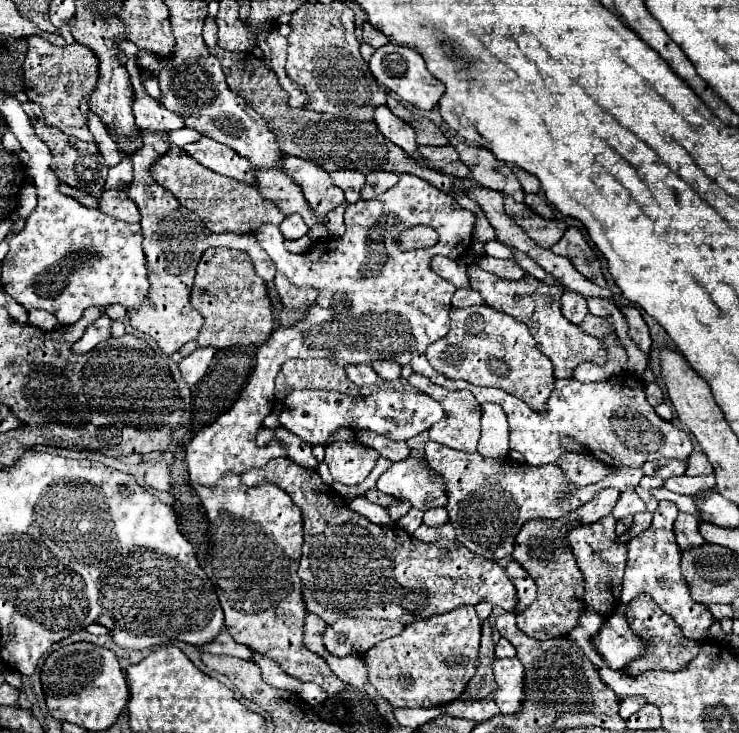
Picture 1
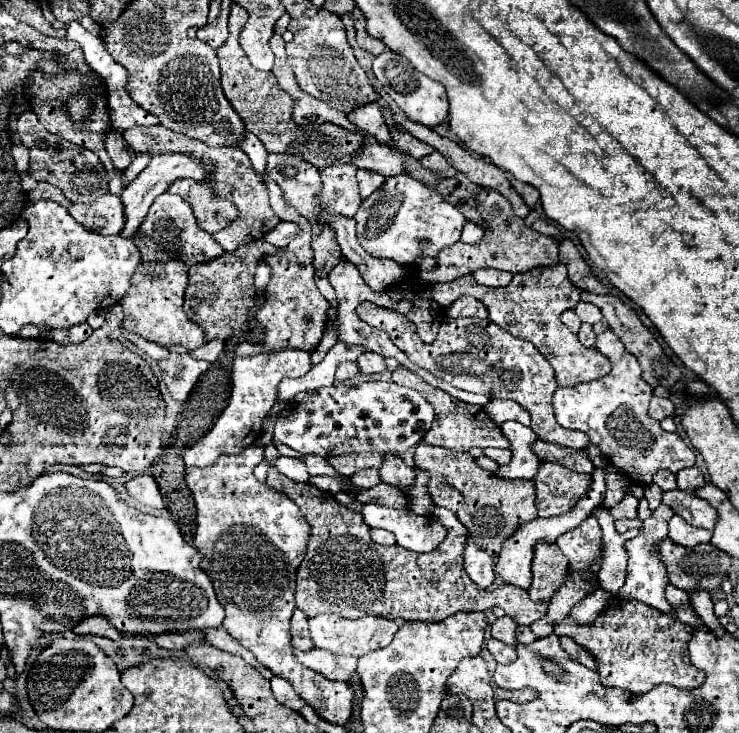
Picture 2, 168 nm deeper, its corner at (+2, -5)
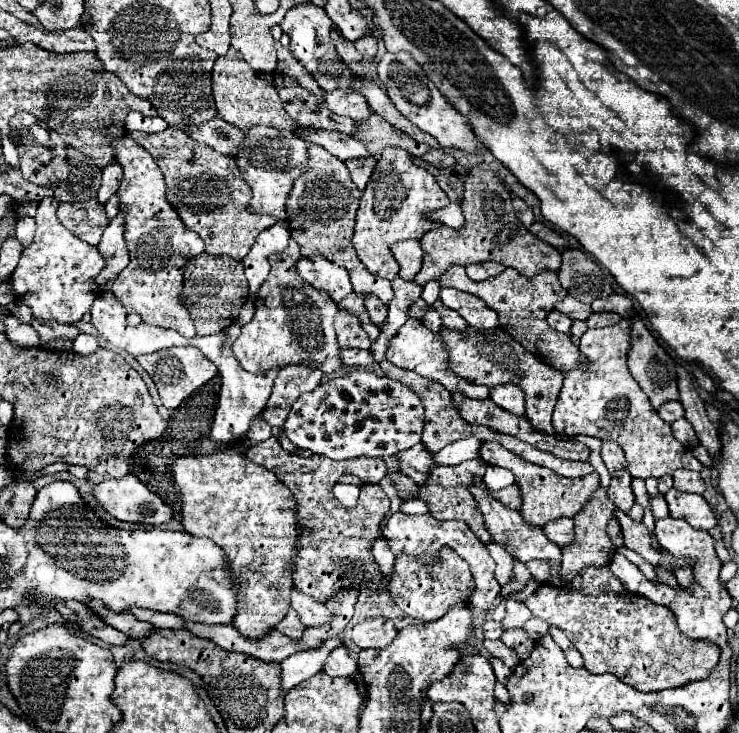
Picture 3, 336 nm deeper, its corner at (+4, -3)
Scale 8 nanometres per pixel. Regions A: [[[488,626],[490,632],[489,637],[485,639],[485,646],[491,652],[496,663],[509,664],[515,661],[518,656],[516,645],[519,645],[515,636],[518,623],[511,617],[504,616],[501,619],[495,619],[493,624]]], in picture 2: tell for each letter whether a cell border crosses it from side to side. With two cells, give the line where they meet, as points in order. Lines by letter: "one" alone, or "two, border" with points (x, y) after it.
A: two, border (489, 637), (494, 637), (515, 647)

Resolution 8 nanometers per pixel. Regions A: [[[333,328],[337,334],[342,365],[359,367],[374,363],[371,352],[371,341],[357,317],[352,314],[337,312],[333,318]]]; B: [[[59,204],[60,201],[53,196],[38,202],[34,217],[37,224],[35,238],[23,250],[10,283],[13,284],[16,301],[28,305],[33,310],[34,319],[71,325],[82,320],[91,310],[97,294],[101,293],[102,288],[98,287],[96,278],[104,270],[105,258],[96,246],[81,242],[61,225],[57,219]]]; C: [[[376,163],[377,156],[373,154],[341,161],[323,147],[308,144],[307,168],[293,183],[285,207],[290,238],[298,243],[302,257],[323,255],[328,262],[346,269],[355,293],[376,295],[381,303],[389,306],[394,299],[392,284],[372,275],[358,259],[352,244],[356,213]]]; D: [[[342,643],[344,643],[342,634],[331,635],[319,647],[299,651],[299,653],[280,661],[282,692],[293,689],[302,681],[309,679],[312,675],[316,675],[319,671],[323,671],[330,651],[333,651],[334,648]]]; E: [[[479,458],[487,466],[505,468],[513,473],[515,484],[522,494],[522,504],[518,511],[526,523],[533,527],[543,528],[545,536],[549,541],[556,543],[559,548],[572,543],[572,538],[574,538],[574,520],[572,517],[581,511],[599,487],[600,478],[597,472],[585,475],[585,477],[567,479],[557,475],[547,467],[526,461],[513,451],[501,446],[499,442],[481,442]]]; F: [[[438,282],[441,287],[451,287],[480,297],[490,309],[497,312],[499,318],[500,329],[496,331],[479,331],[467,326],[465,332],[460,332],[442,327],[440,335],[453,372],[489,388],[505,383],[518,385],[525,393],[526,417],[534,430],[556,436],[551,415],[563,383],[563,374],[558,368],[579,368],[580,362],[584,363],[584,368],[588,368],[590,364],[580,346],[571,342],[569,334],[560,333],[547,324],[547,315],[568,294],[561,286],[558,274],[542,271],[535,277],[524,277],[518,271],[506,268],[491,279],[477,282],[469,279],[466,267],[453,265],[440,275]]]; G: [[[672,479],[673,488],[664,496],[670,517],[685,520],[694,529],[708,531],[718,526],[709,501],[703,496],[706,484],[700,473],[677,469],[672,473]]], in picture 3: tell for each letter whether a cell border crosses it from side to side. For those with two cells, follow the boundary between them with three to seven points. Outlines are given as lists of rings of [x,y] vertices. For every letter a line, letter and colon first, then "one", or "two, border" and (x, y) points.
A: two, border (340, 349), (352, 347), (367, 350)
B: one
C: two, border (344, 161), (351, 180), (363, 191)
D: one
E: two, border (571, 518), (561, 517), (552, 519), (543, 528)
F: two, border (500, 328), (519, 341), (531, 353), (557, 368)
G: two, border (673, 488), (688, 492), (702, 495)

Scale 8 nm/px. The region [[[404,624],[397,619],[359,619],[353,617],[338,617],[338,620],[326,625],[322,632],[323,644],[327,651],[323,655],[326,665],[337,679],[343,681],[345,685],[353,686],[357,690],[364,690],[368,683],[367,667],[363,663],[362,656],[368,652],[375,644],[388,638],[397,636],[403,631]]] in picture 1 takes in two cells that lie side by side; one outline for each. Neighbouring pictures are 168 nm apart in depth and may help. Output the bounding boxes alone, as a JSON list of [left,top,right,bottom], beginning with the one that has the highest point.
[[322,617,404,657],[322,653,368,690]]

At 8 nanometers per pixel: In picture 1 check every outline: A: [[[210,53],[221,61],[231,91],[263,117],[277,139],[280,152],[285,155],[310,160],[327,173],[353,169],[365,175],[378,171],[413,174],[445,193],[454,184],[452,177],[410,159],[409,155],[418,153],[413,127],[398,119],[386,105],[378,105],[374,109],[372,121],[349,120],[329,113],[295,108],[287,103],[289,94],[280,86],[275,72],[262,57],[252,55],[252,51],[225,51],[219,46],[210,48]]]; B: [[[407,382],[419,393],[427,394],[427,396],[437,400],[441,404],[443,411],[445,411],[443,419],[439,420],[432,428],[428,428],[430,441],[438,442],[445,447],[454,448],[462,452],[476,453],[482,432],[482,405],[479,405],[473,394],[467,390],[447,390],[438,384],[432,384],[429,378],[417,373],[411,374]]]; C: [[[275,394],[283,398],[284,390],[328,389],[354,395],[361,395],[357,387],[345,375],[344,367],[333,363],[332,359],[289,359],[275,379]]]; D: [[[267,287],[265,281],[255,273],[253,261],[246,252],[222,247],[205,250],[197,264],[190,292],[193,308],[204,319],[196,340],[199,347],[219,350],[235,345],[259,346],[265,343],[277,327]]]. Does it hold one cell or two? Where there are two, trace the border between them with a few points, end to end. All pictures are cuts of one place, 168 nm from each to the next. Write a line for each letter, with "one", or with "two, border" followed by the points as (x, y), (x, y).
A: two, border (372, 120), (379, 132), (408, 155)
B: one
C: one
D: one

